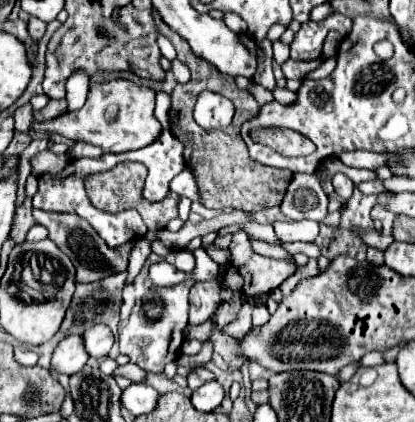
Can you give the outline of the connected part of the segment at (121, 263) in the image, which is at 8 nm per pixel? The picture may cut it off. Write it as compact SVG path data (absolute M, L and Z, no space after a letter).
M32 210L32 216L36 218L36 224L42 224L48 230L50 240L72 260L76 268L76 282L96 282L100 278L106 278L108 274L118 274L126 272L128 266L128 256L134 248L134 240L126 242L124 246L110 248L98 234L96 230L82 220L76 214L56 214L56 212L44 212L44 210Z

